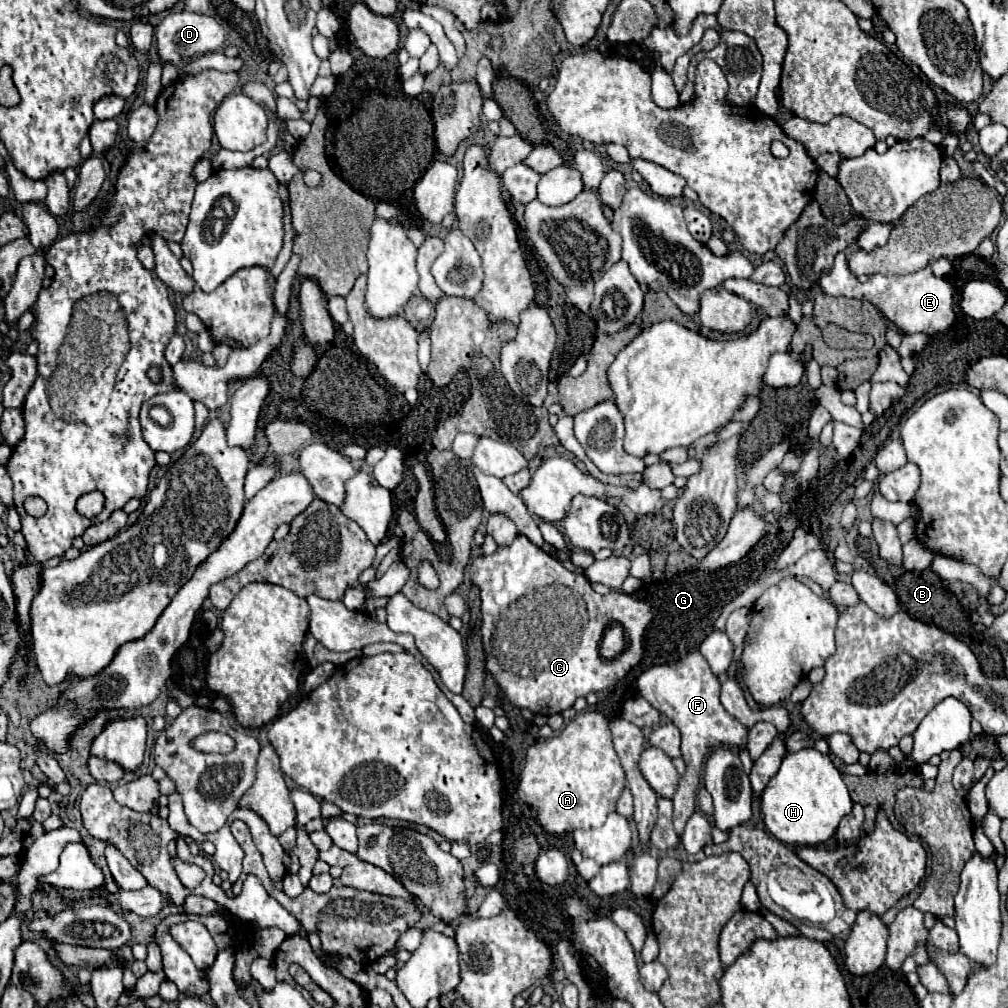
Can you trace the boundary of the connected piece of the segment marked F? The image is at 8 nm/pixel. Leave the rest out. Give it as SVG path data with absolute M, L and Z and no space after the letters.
M699 650L689 652L677 662L653 666L653 670L647 670L639 676L637 688L641 696L657 708L663 716L667 716L681 732L681 758L685 760L685 774L679 780L679 790L673 796L673 824L677 834L683 832L685 822L695 810L695 792L701 780L701 768L705 756L711 752L711 748L729 746L729 748L745 748L749 728L743 726L735 716L731 716L721 700L721 684L719 678L711 672L707 660L699 654Z

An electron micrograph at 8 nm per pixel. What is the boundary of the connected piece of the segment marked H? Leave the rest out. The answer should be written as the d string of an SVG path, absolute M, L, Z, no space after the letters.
M813 748L787 754L761 798L761 814L769 832L777 840L793 846L819 846L829 842L837 832L841 818L851 814L851 810L853 800L841 778L841 772L825 754Z

